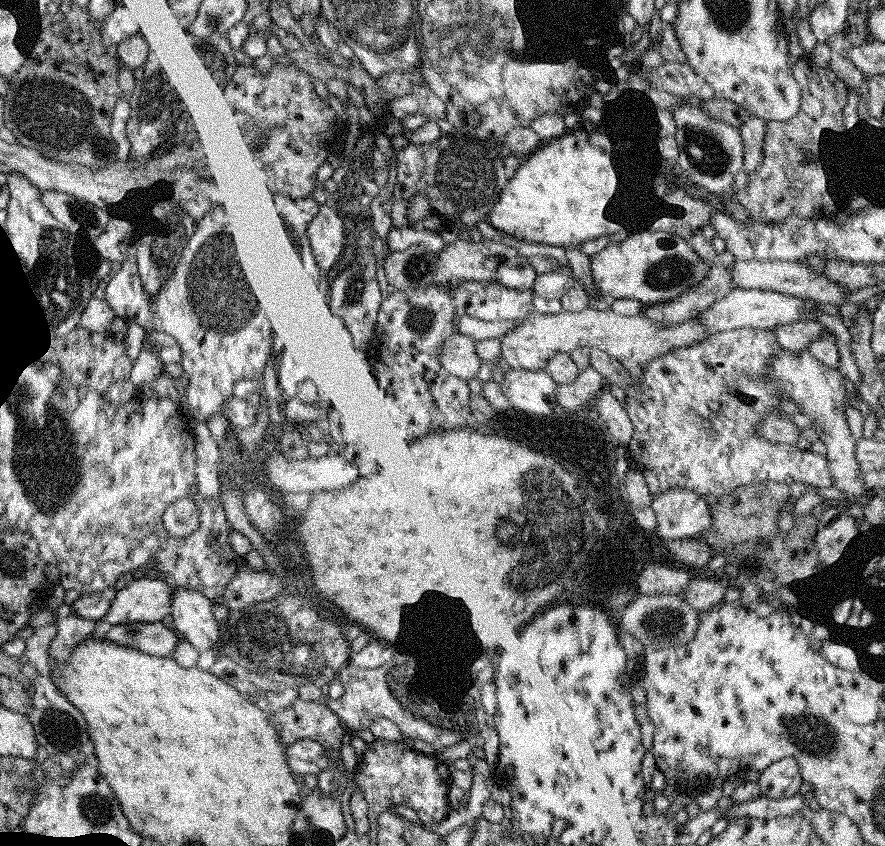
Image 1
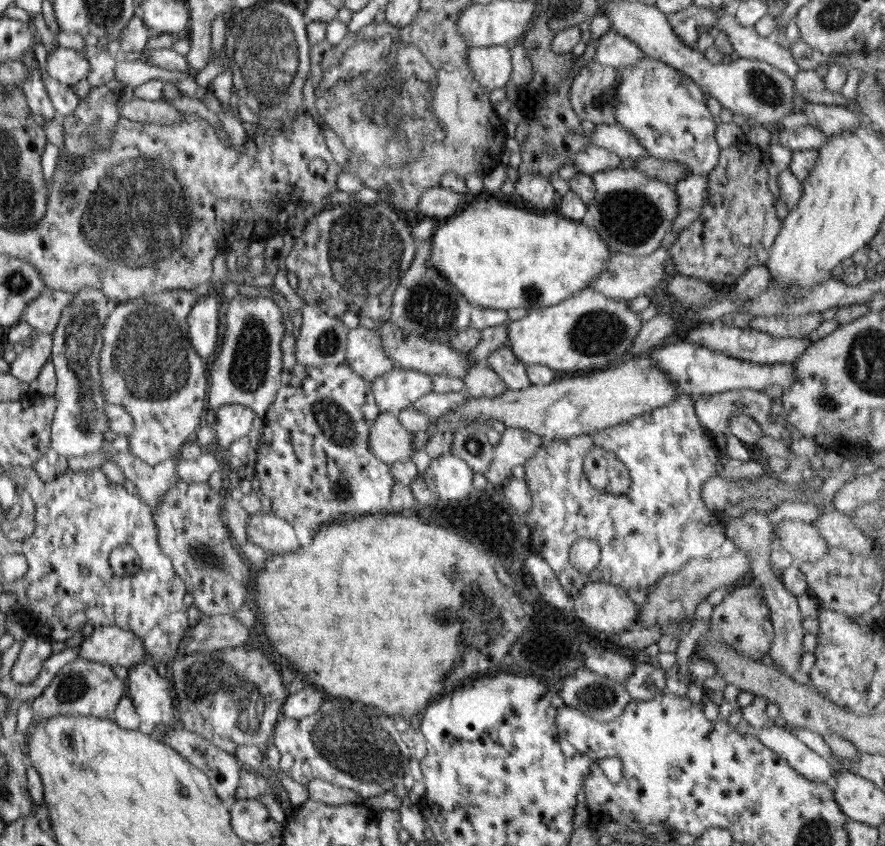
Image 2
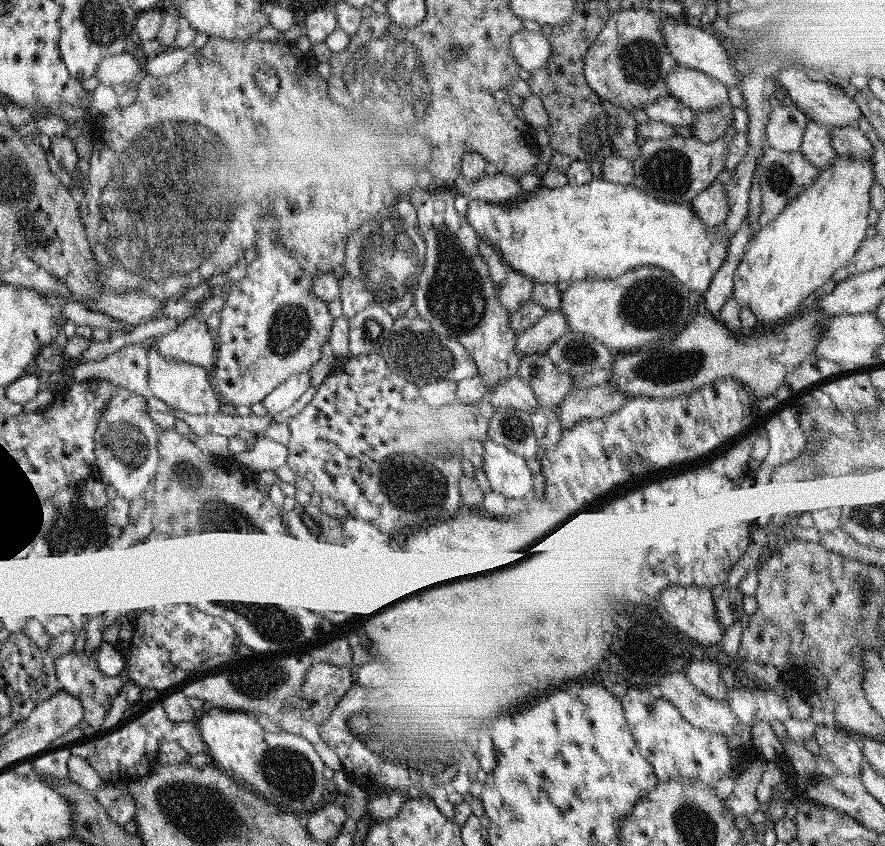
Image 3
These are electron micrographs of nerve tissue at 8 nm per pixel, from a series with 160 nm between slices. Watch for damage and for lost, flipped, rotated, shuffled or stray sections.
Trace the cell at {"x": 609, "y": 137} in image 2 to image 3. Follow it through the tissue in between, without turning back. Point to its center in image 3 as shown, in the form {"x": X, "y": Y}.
{"x": 670, "y": 110}

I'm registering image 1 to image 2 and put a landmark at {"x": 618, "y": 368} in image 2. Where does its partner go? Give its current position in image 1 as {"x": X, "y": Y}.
{"x": 711, "y": 303}

